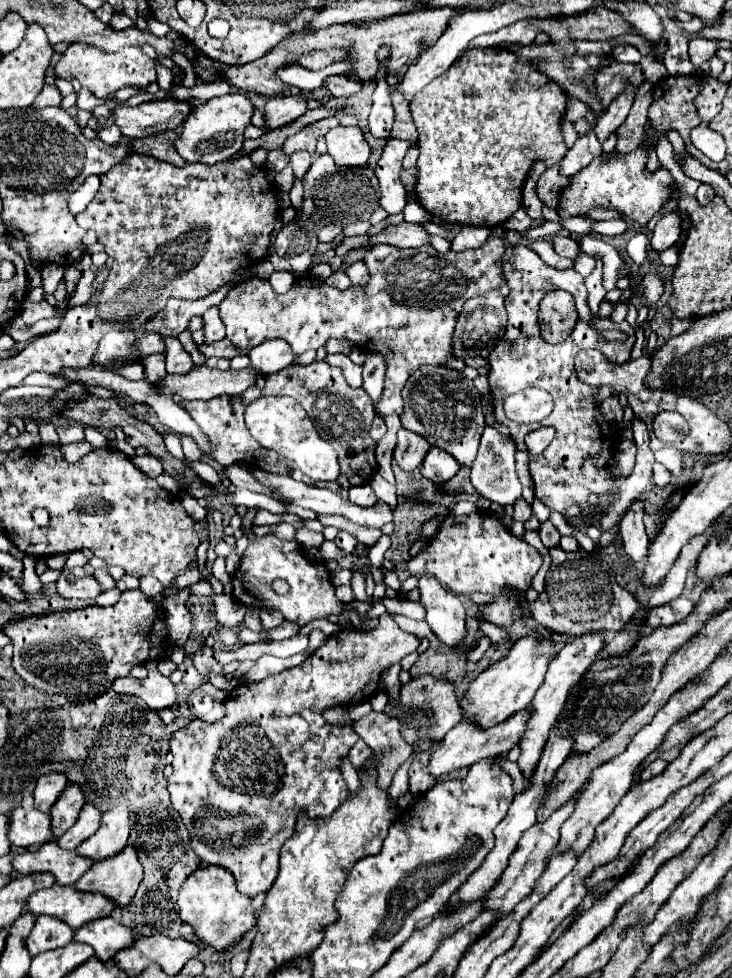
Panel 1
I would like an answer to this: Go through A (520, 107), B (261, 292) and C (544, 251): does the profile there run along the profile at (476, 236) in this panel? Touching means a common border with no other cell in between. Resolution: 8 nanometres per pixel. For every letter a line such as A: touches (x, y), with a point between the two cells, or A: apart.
A: touches (476, 225)
B: touches (473, 247)
C: apart

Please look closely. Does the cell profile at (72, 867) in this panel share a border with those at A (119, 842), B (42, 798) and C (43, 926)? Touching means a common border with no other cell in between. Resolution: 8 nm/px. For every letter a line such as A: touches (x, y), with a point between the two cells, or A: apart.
A: touches (84, 855)
B: apart
C: apart

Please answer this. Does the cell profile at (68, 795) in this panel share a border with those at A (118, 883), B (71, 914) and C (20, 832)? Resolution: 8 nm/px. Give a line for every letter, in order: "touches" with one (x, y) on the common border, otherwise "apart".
A: apart
B: apart
C: touches (53, 825)

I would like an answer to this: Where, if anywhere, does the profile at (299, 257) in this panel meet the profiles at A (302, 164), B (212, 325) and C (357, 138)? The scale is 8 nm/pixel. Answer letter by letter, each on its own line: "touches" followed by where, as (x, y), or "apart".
A: touches (308, 167)
B: apart
C: touches (342, 165)

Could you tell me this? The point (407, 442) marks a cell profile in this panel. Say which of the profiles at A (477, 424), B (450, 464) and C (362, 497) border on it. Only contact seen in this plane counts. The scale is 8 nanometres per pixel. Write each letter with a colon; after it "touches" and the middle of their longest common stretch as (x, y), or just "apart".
A: touches (417, 433)
B: touches (425, 457)
C: apart

